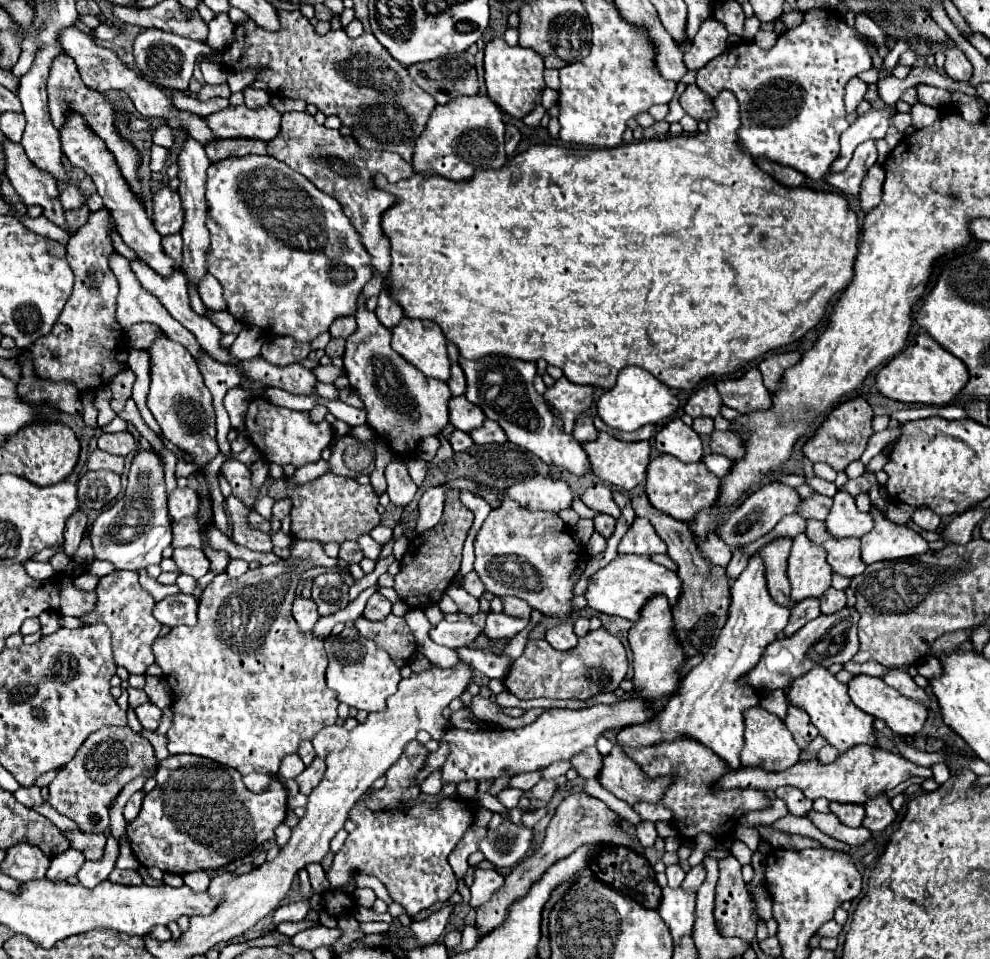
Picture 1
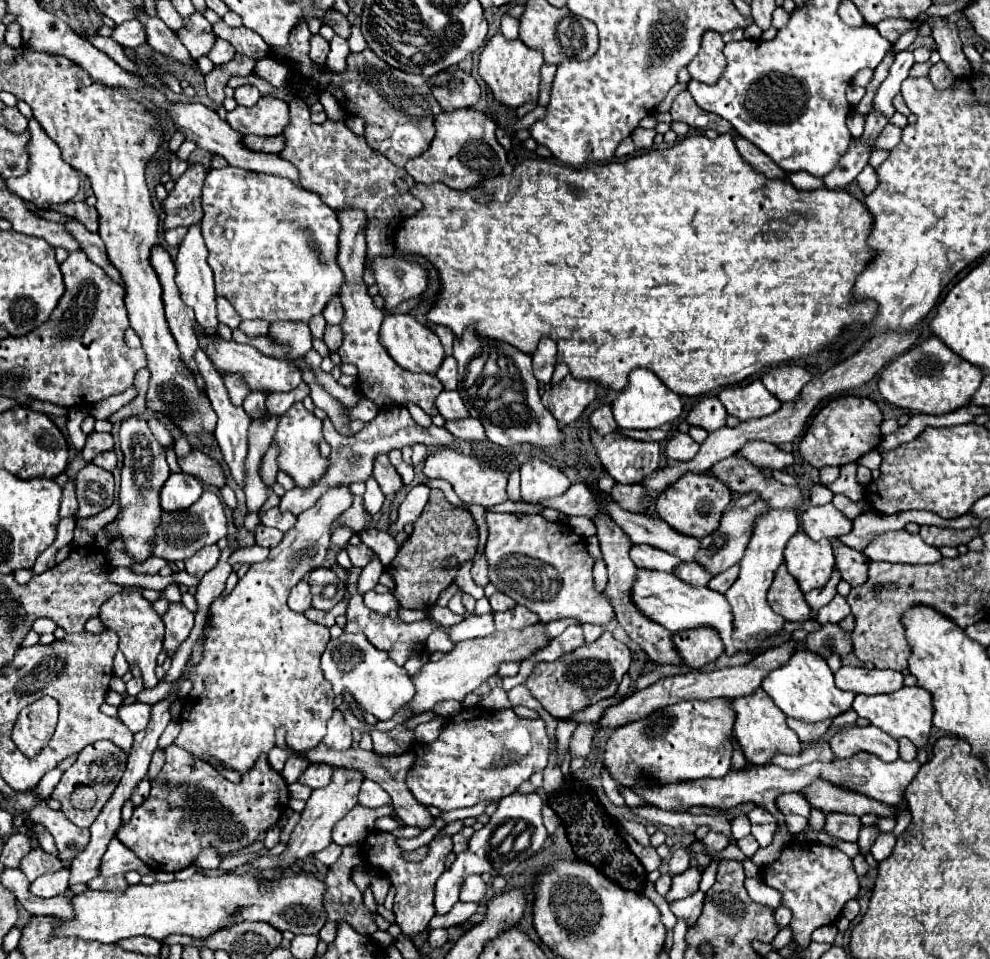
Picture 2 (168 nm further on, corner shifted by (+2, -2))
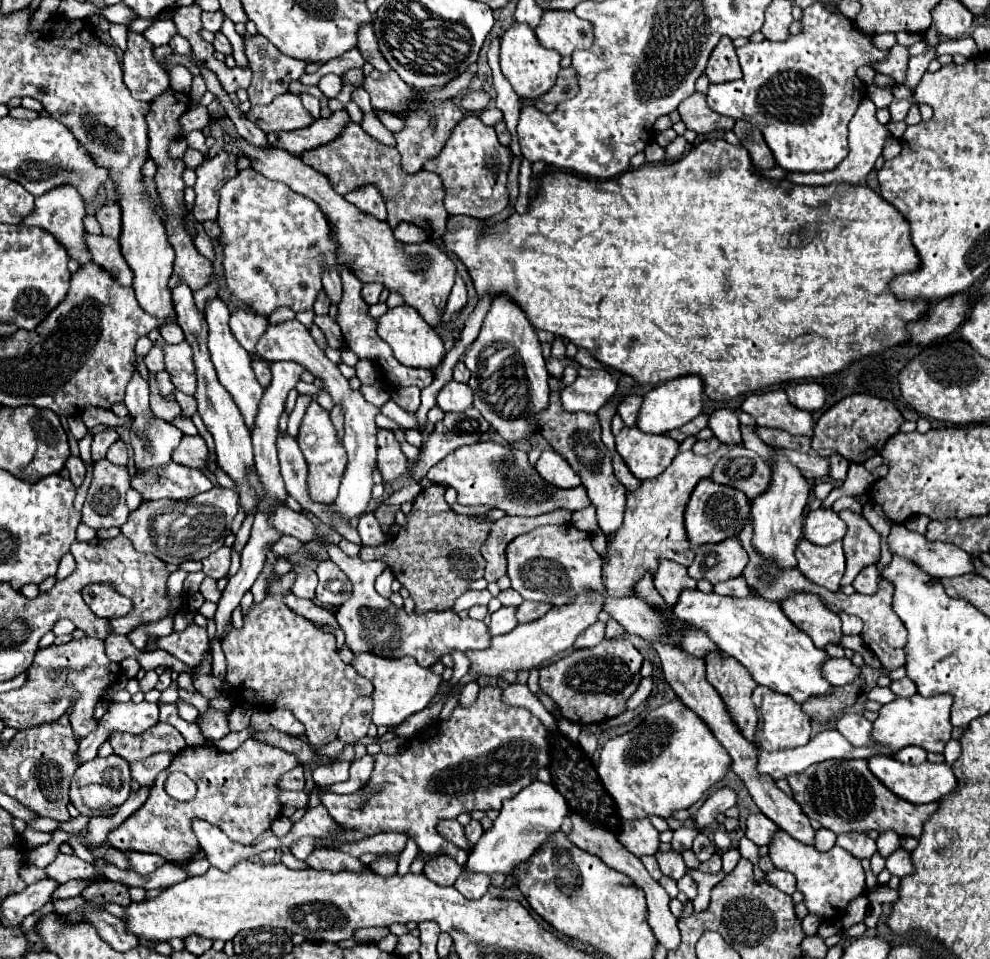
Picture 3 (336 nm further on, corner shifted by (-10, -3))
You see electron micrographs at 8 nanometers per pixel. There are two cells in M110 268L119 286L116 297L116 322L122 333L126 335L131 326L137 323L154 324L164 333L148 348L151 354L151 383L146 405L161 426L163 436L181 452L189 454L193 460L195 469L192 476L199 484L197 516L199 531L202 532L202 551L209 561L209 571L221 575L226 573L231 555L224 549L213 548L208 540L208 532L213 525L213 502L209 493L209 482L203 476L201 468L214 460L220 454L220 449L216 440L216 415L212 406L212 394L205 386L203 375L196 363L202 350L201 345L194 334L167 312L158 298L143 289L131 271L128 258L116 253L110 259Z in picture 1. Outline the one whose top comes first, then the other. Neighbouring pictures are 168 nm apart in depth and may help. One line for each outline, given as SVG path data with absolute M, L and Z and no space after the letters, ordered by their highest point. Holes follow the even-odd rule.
M116 253L116 255L110 259L110 268L113 270L119 286L118 296L116 297L116 322L122 333L126 335L133 324L154 324L163 331L164 335L167 335L173 342L184 346L188 352L197 359L200 350L202 350L201 345L198 344L197 337L189 332L185 326L177 322L177 320L167 312L158 298L155 298L155 296L143 289L141 284L138 283L137 277L135 277L133 271L131 271L130 260Z
M162 335L148 351L151 354L151 383L146 405L161 426L163 436L181 452L189 454L193 460L195 469L192 476L199 484L197 516L199 531L202 532L202 551L209 561L209 571L221 575L226 573L231 555L224 549L215 549L209 544L208 532L213 525L213 502L209 482L201 472L201 468L220 454L212 394L205 386L196 358L184 346L173 342L167 335Z

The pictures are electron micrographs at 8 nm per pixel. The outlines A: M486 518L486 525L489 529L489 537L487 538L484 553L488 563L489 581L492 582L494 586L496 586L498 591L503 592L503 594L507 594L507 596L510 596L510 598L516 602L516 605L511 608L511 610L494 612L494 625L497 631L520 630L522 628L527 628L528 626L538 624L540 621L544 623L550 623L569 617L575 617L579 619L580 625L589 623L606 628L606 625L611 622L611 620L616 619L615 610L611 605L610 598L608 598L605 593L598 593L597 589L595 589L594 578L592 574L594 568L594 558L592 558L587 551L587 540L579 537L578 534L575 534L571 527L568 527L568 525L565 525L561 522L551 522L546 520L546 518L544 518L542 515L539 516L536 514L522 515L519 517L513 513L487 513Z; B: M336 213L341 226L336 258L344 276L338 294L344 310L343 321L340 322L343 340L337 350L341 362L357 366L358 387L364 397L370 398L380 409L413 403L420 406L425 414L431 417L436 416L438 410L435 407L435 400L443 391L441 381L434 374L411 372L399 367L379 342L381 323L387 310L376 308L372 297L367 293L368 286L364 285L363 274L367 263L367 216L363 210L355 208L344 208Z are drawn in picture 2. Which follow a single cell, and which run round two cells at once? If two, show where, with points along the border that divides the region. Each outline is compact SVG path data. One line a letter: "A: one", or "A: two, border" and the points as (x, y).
A: two, border (516, 605), (520, 604), (528, 607), (537, 615), (539, 621)
B: one

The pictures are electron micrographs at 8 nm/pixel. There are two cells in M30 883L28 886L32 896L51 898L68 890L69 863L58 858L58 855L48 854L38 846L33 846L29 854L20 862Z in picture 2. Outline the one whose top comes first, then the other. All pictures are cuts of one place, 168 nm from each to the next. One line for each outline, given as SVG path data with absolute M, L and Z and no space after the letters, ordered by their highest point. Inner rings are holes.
M35 845L20 862L20 870L25 873L29 883L38 876L54 873L65 867L69 867L68 862L60 860L57 854L48 854Z
M65 867L57 872L38 876L29 884L28 890L32 896L38 898L55 897L68 890L68 875L70 875L70 869Z

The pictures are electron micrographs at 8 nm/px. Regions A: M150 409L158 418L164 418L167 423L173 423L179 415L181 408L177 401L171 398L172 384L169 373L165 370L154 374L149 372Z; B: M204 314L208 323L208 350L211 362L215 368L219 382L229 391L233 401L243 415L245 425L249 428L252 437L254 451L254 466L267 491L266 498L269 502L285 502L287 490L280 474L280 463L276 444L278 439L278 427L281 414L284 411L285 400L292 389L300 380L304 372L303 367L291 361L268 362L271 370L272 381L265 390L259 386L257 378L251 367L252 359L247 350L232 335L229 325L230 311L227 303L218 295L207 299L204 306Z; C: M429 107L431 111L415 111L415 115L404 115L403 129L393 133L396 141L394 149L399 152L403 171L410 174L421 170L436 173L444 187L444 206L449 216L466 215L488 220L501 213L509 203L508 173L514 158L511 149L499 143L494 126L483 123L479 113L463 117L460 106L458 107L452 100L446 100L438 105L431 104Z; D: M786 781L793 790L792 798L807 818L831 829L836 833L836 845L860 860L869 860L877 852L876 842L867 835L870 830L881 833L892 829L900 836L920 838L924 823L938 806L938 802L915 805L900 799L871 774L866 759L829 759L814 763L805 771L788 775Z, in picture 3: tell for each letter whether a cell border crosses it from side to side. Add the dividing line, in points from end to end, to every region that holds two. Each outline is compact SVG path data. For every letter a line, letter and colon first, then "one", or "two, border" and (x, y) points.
A: two, border (154, 374), (153, 378), (158, 392), (165, 397), (170, 397)
B: two, border (263, 390), (256, 410), (250, 430)
C: two, border (462, 116), (450, 131), (448, 139), (438, 153), (429, 159), (422, 166), (422, 169)
D: two, border (866, 833), (852, 830), (836, 835)

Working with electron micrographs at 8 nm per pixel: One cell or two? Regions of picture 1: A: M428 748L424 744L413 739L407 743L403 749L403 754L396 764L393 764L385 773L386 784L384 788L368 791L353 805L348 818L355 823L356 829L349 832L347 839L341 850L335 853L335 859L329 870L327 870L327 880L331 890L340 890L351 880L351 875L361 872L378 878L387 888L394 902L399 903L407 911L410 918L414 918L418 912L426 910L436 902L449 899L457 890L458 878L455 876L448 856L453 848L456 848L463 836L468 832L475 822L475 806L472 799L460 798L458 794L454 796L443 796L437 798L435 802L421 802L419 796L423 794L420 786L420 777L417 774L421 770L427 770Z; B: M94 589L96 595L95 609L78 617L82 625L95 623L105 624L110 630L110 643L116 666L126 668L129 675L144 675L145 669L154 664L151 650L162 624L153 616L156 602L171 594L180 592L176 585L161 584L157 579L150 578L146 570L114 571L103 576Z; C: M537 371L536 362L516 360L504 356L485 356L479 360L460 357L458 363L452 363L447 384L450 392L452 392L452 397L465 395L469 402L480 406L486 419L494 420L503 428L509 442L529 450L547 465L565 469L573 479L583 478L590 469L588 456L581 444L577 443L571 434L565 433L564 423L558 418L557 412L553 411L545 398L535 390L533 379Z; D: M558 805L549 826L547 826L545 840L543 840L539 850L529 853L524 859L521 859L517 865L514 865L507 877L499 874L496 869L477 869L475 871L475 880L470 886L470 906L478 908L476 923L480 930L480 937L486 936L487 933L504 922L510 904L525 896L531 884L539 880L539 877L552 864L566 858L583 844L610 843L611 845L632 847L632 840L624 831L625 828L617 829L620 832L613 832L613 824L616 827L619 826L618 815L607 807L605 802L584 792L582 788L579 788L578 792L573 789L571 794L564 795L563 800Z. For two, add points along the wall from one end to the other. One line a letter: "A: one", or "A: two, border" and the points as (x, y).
A: one
B: two, border (138, 571), (138, 583), (156, 601)
C: two, border (458, 362), (466, 379), (465, 394)
D: two, border (506, 877), (503, 885), (491, 898), (477, 907)

